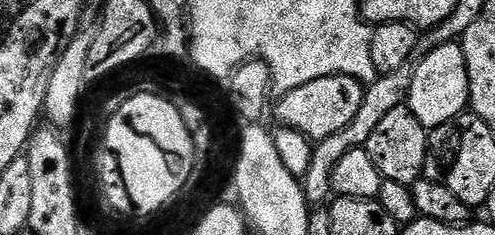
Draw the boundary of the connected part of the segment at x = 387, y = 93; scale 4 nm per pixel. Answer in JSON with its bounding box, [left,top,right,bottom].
[304,65,413,204]

